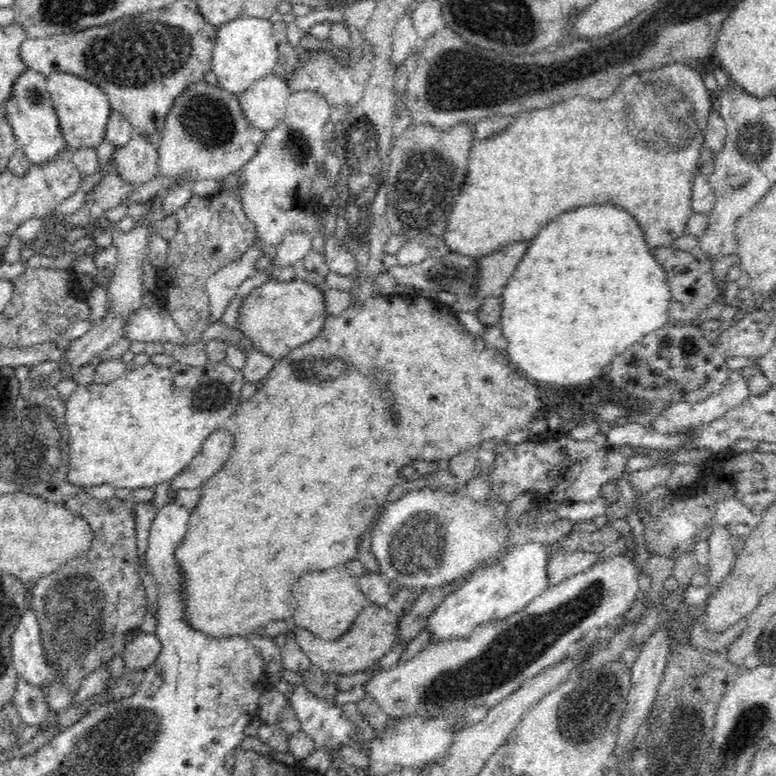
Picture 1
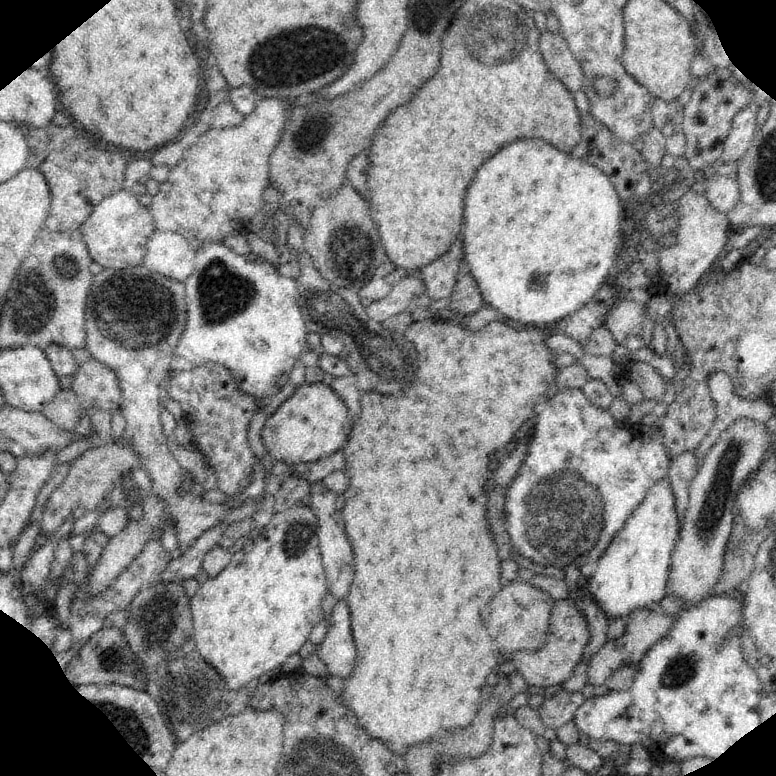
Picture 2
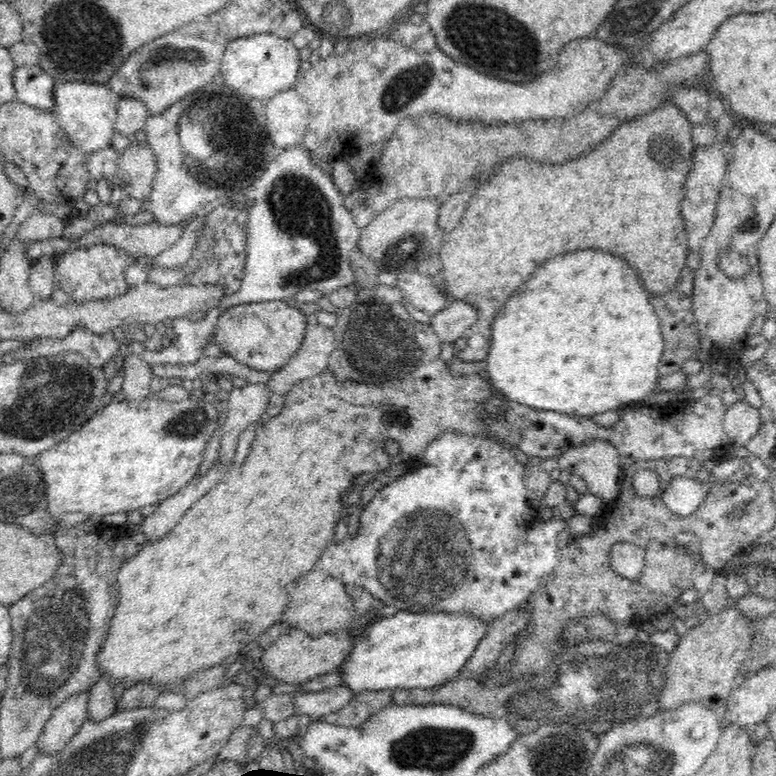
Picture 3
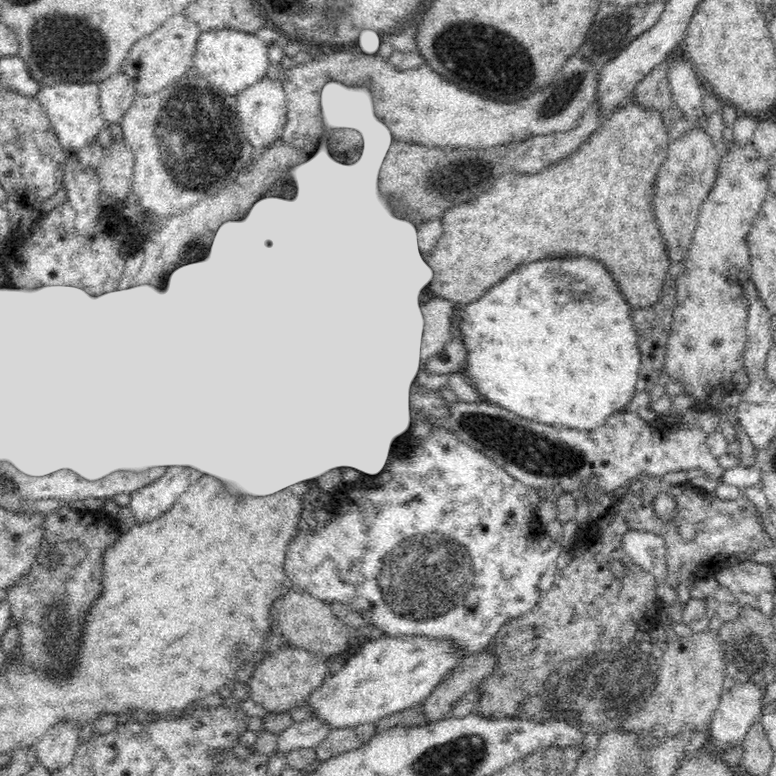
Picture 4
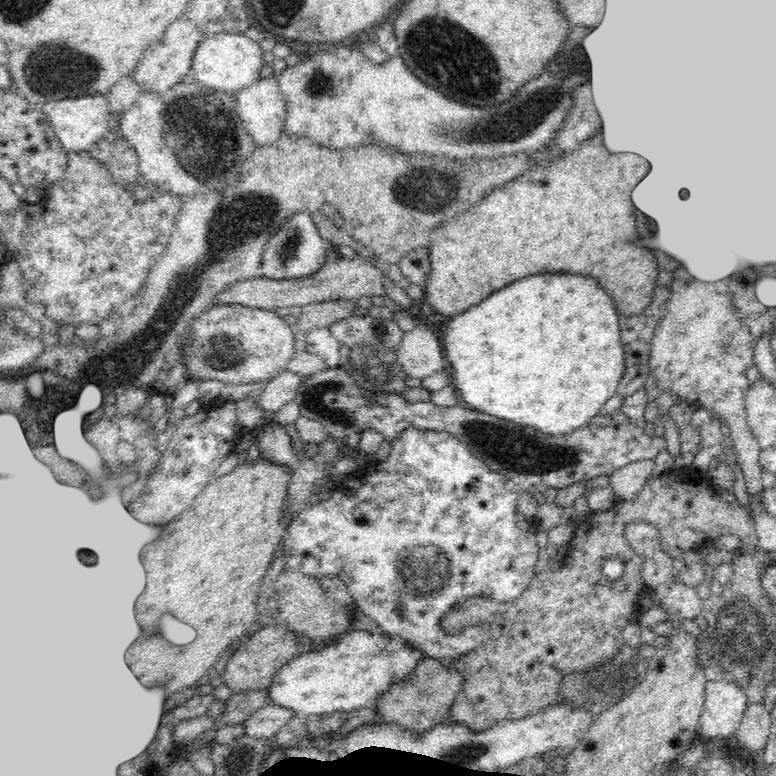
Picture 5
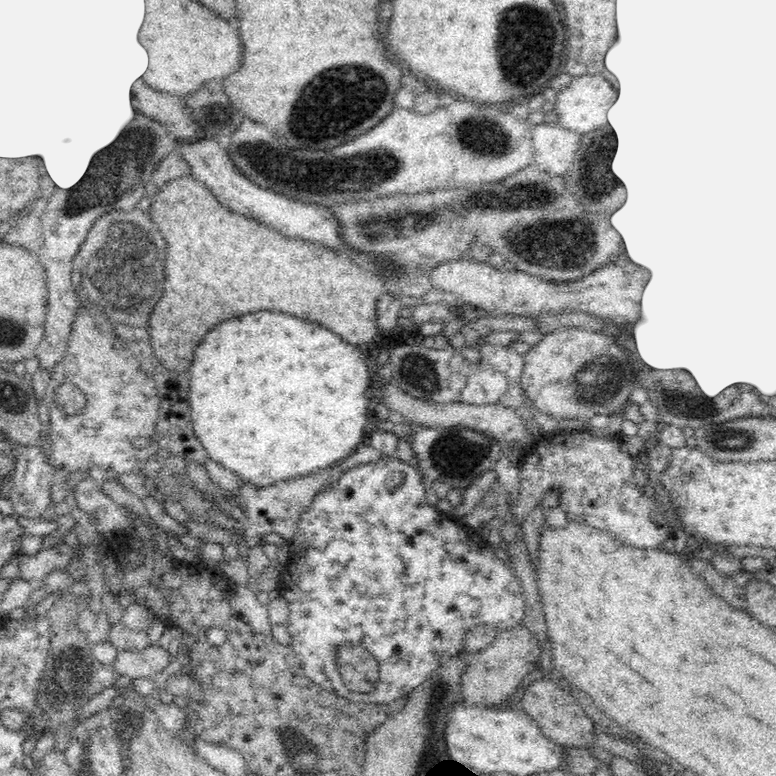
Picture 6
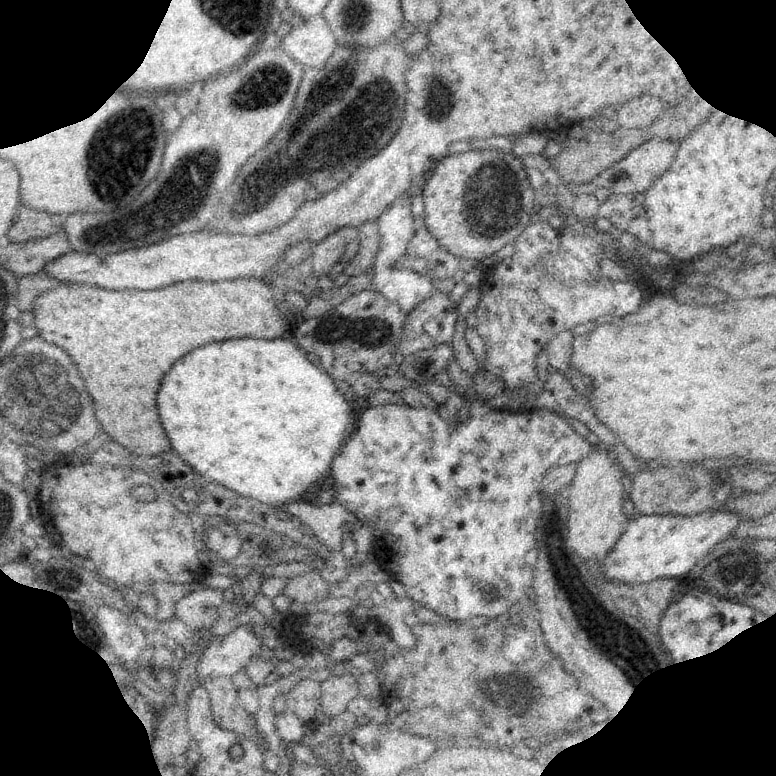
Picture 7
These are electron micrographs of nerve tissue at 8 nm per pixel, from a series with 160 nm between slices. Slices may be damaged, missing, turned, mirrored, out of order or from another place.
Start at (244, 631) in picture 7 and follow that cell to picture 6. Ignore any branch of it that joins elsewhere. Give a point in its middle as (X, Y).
(32, 568)

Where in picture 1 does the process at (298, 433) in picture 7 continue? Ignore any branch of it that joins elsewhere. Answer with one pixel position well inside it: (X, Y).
(590, 288)

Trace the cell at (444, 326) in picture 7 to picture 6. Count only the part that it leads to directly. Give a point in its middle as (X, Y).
(500, 423)

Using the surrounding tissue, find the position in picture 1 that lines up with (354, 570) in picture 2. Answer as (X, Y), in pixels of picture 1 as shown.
(218, 463)

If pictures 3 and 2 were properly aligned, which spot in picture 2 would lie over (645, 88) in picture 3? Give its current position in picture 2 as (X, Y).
(436, 4)

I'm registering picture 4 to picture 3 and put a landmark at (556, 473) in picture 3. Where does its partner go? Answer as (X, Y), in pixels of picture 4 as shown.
(560, 491)

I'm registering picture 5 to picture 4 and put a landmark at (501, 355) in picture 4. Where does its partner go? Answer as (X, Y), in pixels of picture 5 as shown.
(504, 363)

